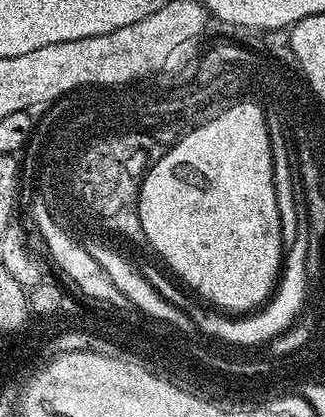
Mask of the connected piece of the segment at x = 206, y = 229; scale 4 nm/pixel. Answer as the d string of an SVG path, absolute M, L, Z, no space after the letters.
M239 105L239 109L194 126L144 174L139 186L138 212L142 235L147 236L156 255L168 266L163 265L188 290L196 289L204 302L235 315L260 308L279 280L285 254L266 115L251 109L251 105Z

